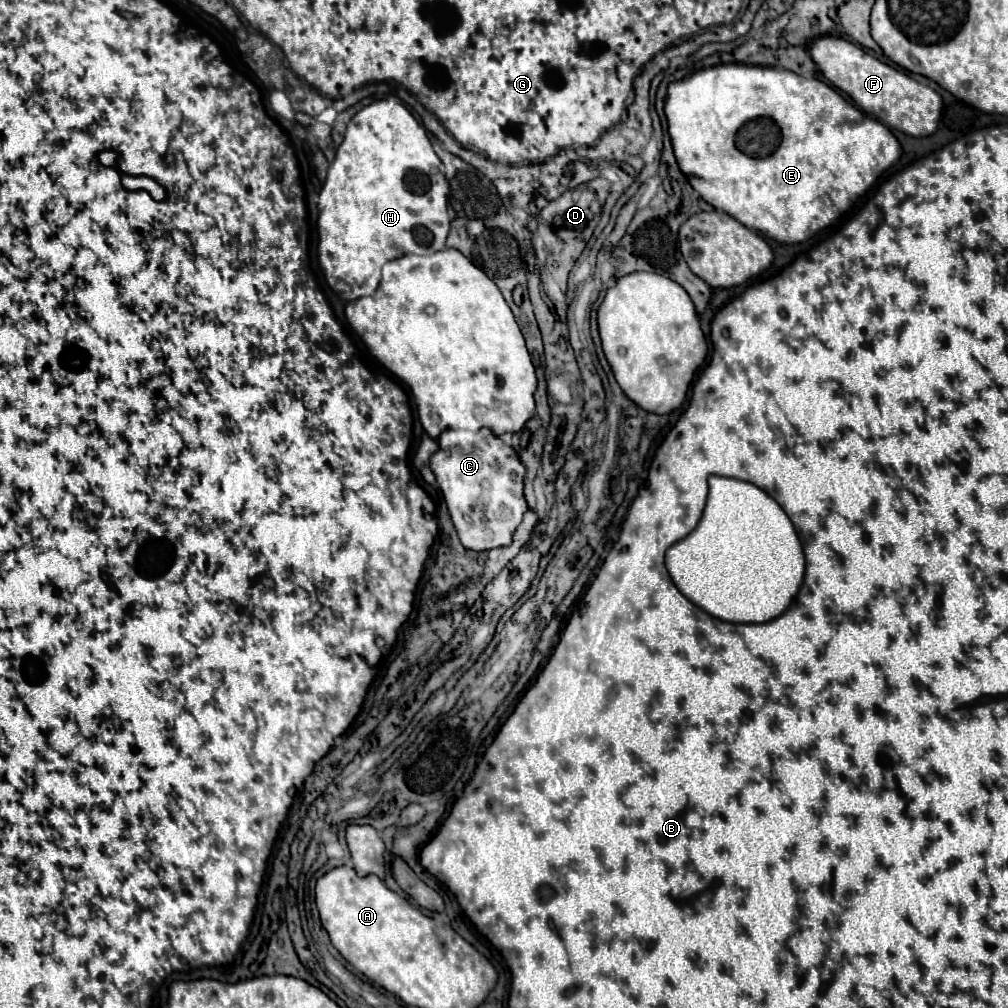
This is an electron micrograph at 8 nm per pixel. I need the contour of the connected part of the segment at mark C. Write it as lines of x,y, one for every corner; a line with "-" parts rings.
482,427
478,433
464,429
446,429
438,437
440,449
430,457
430,469
436,475
446,499
452,523
460,543
472,551
498,549
512,543
512,535
528,511
524,497
526,465
502,437

